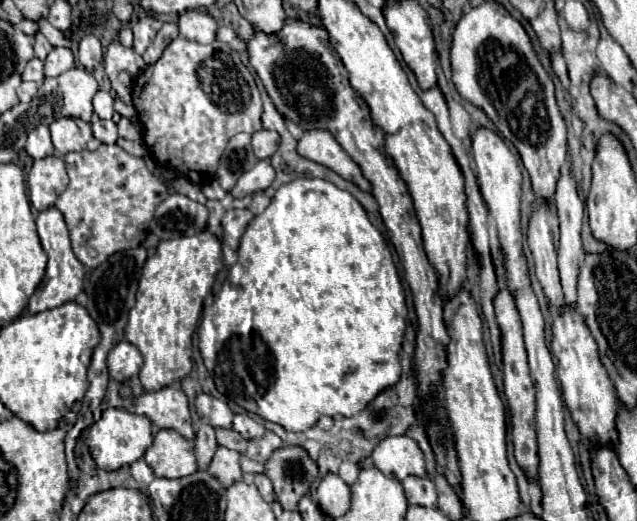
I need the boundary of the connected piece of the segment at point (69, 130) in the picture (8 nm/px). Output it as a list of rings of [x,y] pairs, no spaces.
[[[60,118],[50,124],[52,142],[56,148],[56,154],[64,156],[68,152],[80,152],[86,148],[88,140],[92,138],[92,128],[88,122],[80,118]]]

